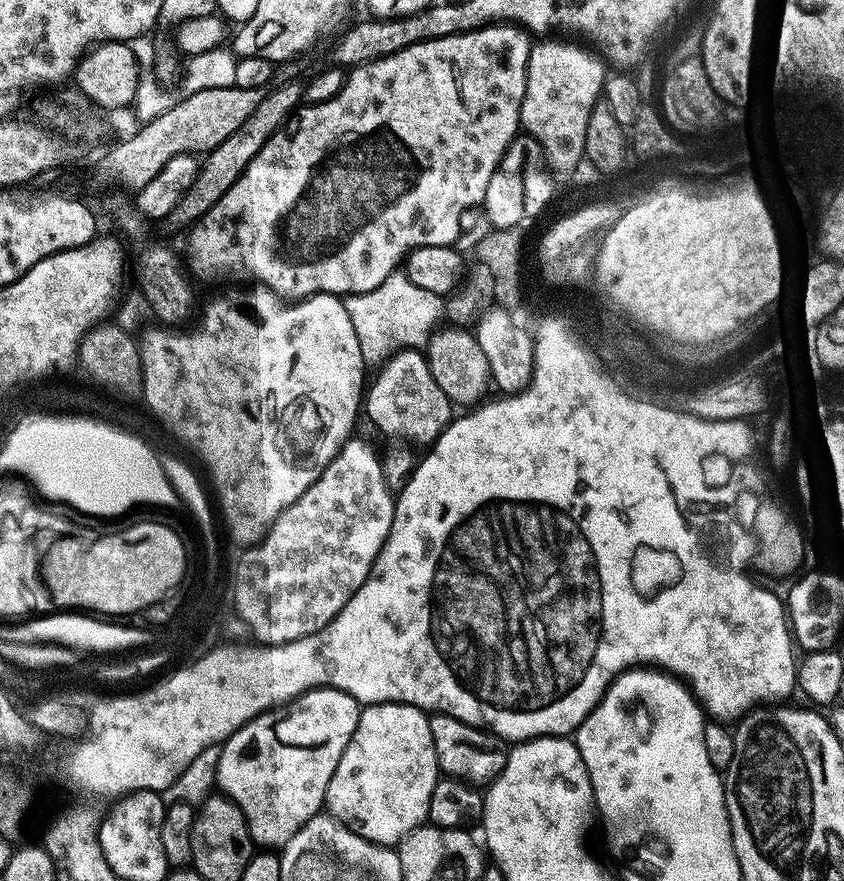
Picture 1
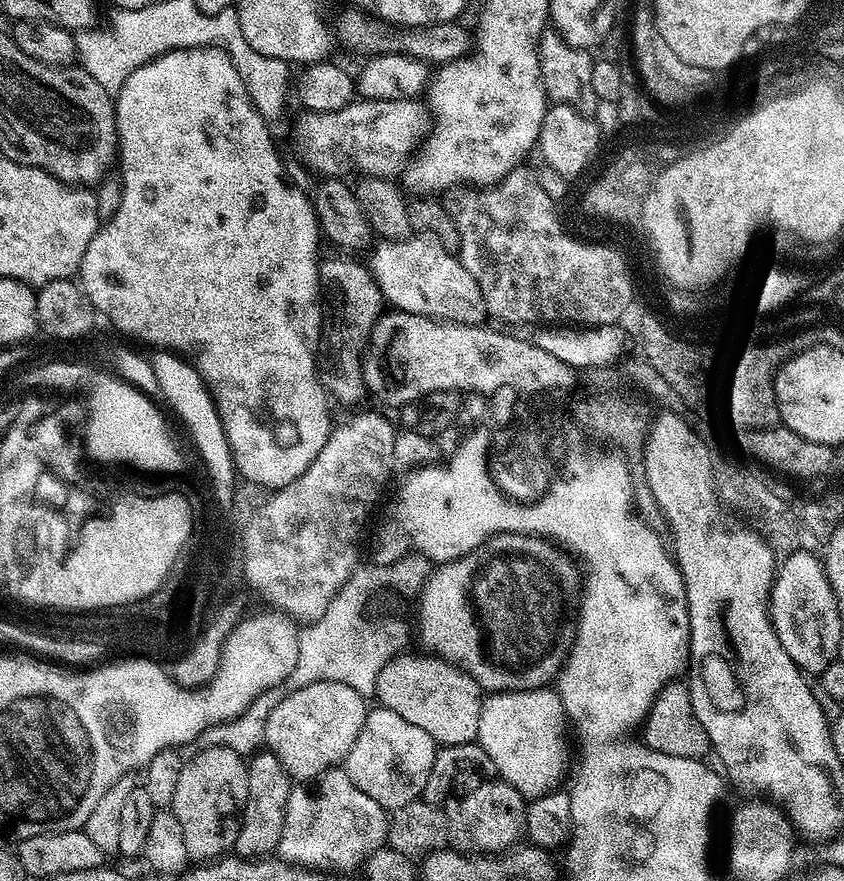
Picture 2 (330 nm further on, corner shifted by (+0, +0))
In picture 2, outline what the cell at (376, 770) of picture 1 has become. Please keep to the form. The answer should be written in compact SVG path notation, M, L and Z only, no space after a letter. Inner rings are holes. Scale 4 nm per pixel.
M376 706L369 711L342 766L362 794L370 794L385 810L395 810L423 797L437 747L436 740L426 730L406 722L406 718L398 718L394 710Z

